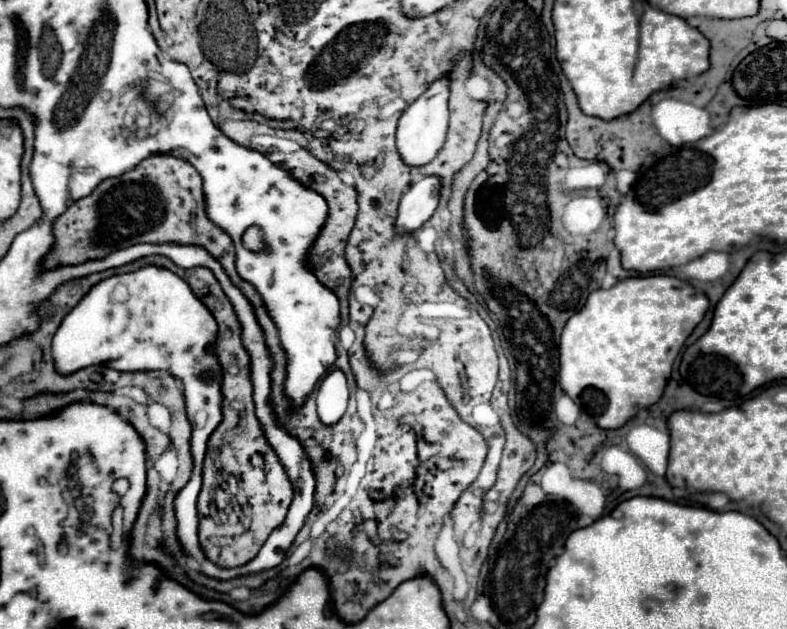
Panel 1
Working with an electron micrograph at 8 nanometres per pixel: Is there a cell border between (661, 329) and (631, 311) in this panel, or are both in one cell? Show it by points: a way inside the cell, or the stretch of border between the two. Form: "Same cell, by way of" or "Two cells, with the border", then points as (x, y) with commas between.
Same cell, by way of (653, 329), (644, 320)

